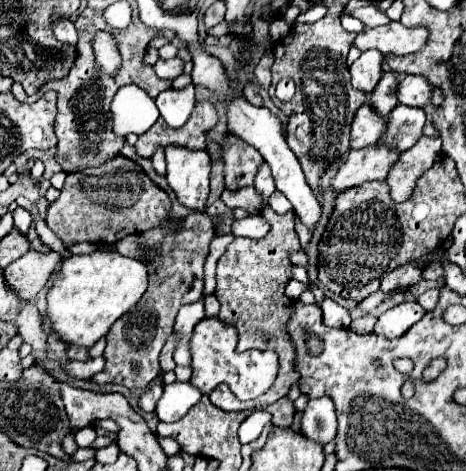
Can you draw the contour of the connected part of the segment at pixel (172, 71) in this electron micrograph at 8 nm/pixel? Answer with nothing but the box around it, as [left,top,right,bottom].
[154,58,184,80]

